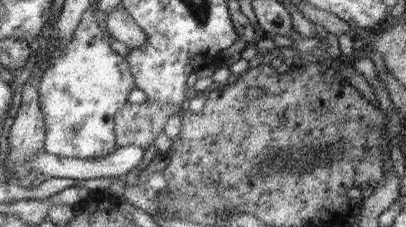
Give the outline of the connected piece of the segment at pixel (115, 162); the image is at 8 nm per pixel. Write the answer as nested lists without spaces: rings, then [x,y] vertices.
[[[139,146],[117,147],[113,153],[98,159],[67,158],[49,154],[43,150],[26,165],[29,172],[40,170],[45,176],[53,178],[73,178],[91,180],[91,178],[109,178],[126,175],[143,162],[145,150]]]

